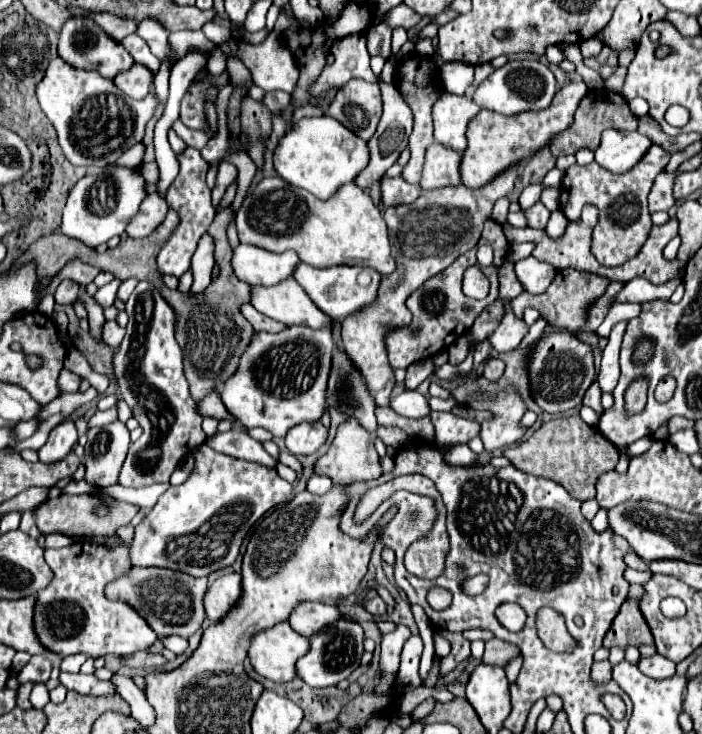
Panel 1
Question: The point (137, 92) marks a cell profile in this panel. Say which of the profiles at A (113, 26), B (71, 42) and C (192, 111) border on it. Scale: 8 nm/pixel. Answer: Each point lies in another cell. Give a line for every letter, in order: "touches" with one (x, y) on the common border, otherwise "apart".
A: apart
B: touches (122, 71)
C: apart

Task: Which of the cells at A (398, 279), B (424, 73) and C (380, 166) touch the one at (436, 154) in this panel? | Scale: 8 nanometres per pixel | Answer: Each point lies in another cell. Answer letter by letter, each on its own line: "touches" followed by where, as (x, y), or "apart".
A: touches (442, 187)
B: touches (423, 162)
C: apart

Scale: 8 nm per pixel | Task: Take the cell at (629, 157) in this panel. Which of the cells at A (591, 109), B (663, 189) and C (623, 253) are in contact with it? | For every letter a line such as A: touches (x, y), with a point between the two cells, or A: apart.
A: touches (612, 128)
B: apart
C: touches (625, 172)

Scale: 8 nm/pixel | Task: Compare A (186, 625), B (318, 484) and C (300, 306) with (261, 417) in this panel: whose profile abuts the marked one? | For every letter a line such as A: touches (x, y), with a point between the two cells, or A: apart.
A: apart
B: apart
C: touches (309, 327)

